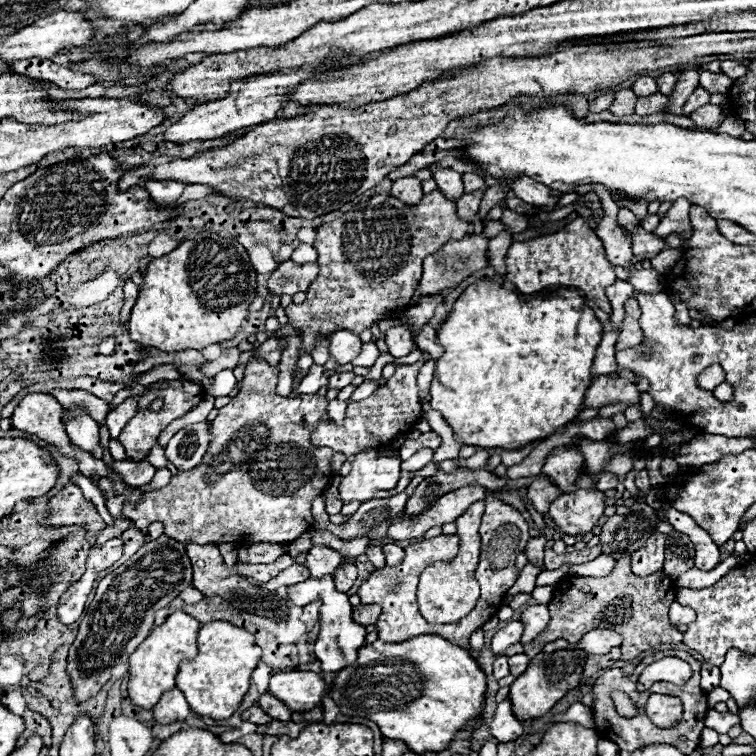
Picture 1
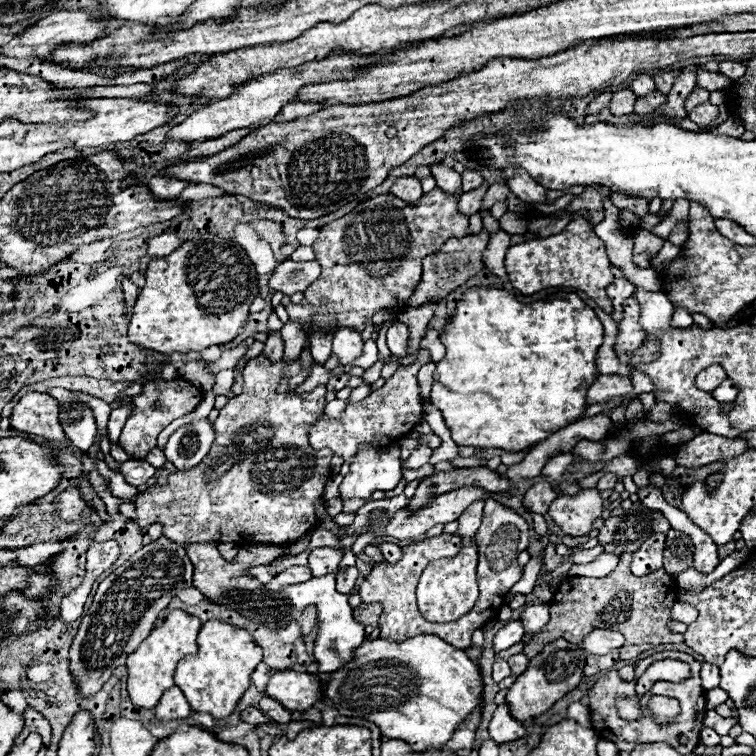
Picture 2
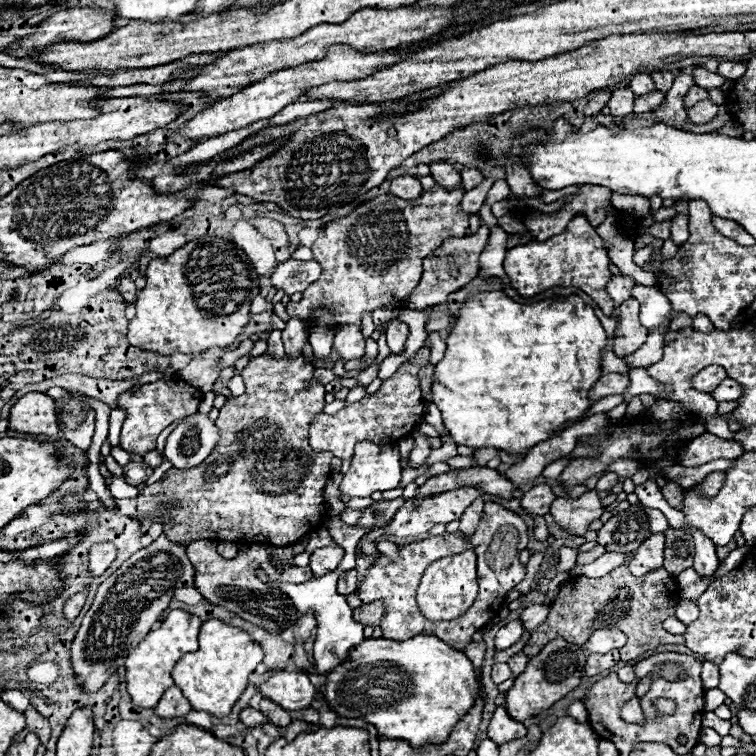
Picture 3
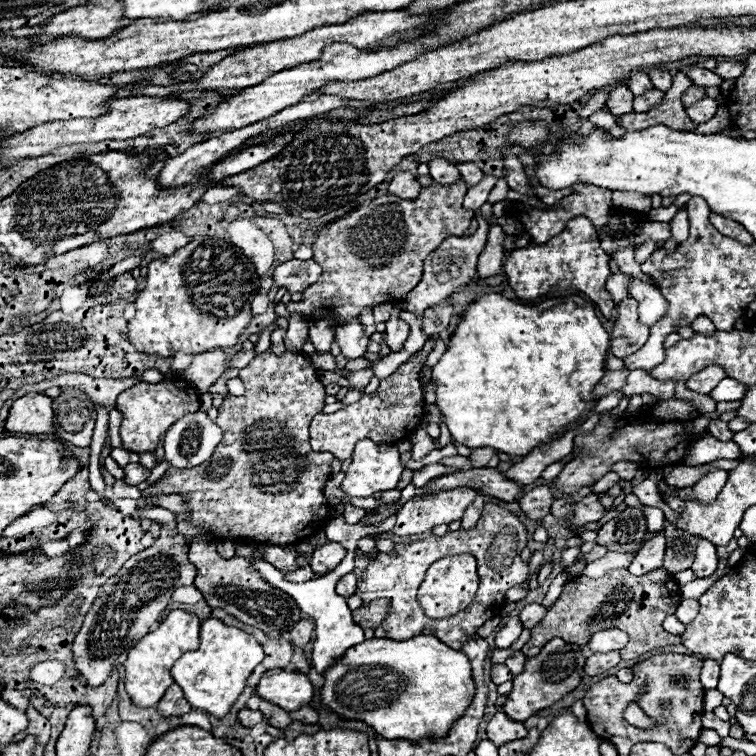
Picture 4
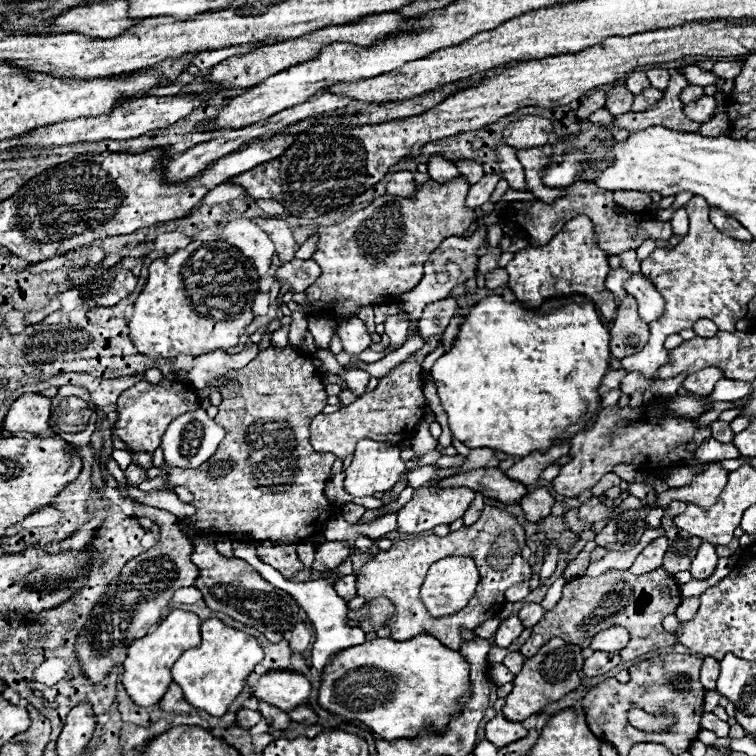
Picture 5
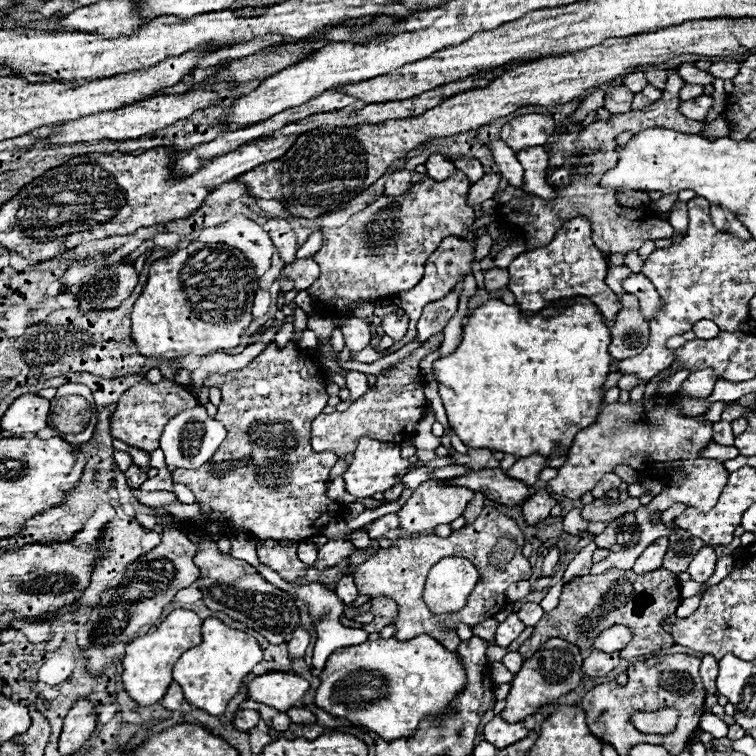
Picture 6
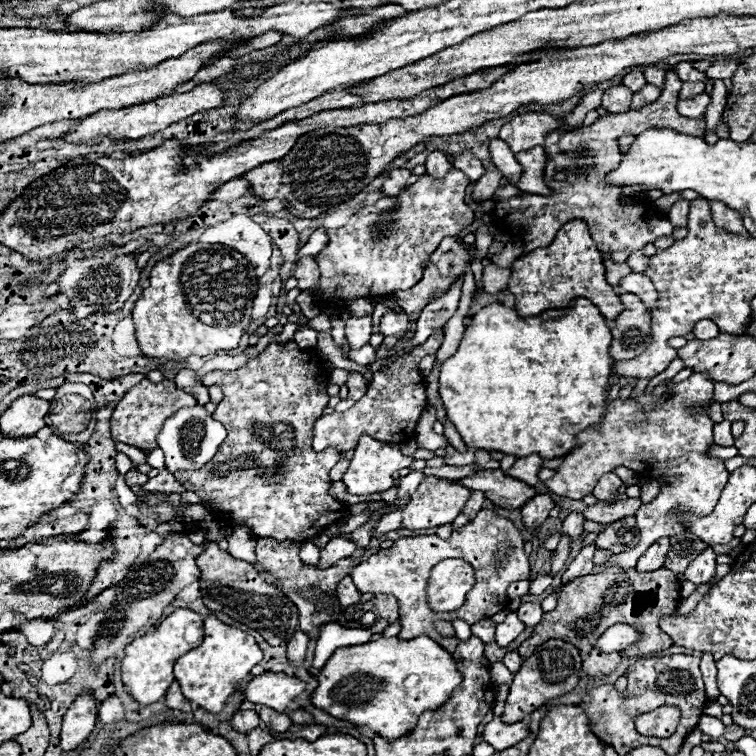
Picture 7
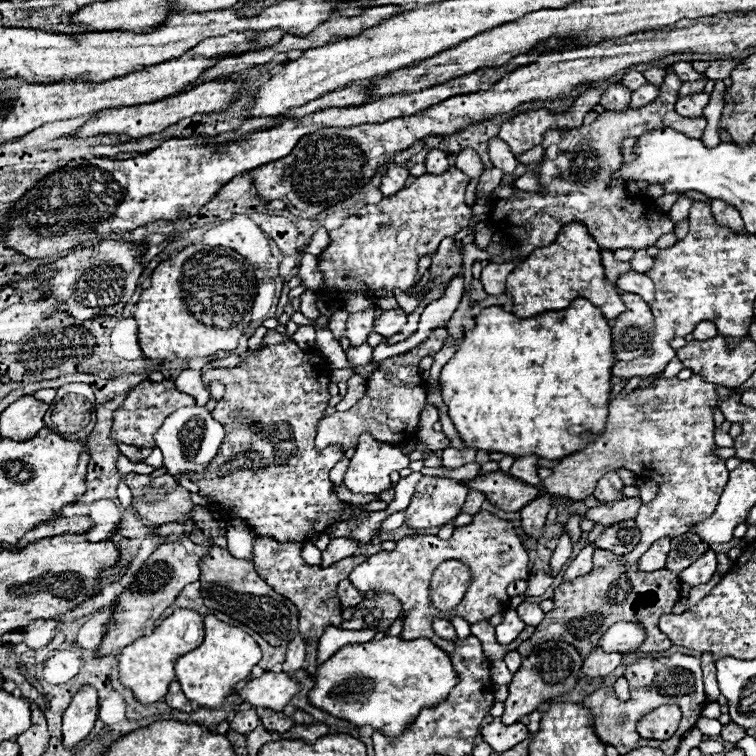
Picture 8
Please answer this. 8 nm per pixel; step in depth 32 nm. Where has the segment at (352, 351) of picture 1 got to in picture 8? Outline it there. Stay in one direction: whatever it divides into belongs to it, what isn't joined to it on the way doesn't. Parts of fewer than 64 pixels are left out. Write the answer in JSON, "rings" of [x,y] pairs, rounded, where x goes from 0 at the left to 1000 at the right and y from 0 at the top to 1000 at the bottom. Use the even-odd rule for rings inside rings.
{"rings":[[[489,407],[487,413],[463,415],[463,421],[458,423],[458,444],[468,460],[487,452],[487,444],[492,439],[492,426],[495,426],[495,407]]]}

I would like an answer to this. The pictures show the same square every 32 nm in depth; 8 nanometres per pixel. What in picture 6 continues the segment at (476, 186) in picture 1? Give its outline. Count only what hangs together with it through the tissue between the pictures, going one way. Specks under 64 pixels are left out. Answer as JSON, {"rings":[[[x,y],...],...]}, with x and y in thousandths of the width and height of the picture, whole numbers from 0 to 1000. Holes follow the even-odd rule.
{"rings":[[[608,209],[608,212],[601,212],[601,214],[611,214],[606,222],[619,233],[622,243],[632,241],[632,238],[635,238],[635,233],[640,233],[638,217],[635,217],[632,212],[627,212],[627,209]]]}

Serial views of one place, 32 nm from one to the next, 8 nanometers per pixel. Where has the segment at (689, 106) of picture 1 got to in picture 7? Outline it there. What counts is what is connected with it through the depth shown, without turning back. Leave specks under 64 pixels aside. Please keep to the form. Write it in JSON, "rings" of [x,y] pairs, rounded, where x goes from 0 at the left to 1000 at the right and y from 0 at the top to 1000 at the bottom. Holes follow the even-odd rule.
{"rings":[[[905,108],[902,111],[902,119],[899,119],[899,130],[907,132],[907,130],[923,127],[929,122],[931,122],[931,108]]]}

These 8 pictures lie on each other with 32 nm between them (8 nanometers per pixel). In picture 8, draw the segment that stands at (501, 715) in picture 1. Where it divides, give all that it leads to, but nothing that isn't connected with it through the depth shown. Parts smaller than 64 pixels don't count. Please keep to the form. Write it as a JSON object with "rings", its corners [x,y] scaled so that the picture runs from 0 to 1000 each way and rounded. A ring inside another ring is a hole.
{"rings":[[[653,950],[648,958],[638,963],[638,976],[643,984],[653,989],[653,995],[669,995],[680,989],[685,981],[696,979],[701,974],[696,958],[683,955],[683,958],[664,958],[661,950]]]}

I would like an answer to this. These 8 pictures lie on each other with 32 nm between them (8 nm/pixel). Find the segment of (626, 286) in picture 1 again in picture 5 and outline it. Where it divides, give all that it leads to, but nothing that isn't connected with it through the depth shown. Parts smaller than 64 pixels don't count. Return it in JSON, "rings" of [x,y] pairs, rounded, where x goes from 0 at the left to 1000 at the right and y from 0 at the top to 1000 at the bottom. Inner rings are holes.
{"rings":[[[817,354],[817,357],[810,357],[807,362],[804,362],[804,368],[802,368],[802,381],[812,389],[812,394],[815,394],[815,399],[820,399],[823,394],[828,394],[828,384],[825,384],[825,373],[831,370],[833,365],[831,365],[831,360],[825,360],[823,354]]]}

